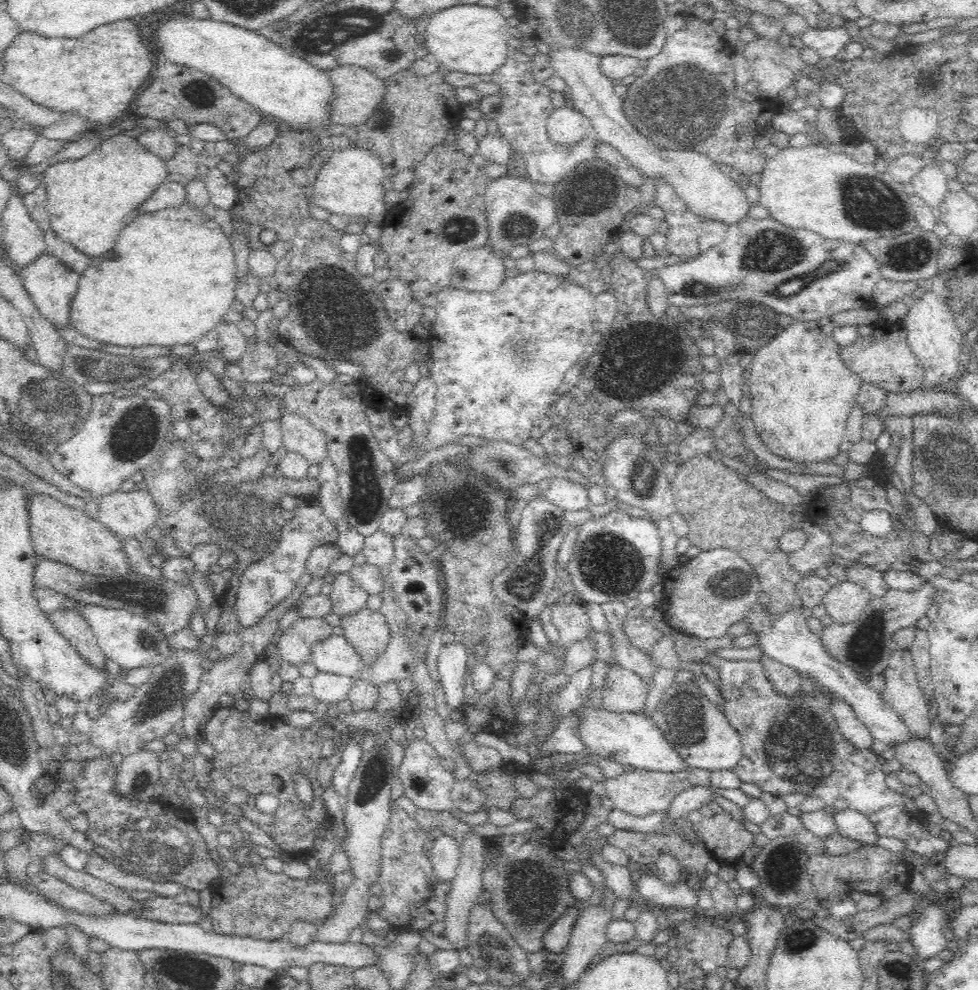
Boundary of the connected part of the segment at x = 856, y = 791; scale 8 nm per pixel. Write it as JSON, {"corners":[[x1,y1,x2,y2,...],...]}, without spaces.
{"corners":[[723,653,721,656,709,656,707,661,718,671,720,682,717,688,722,696,721,712,736,730,741,741,742,759,735,767,735,773,740,777,741,782,752,782,762,791,770,792,776,797,791,792,802,792,805,796,814,795,822,799,822,808,831,816,846,809,861,812,874,826,878,837,900,840,916,856,928,858,948,849,946,835,936,837,924,830,923,821,927,821,926,814,913,806,911,800,908,800,904,794,898,794,886,786,887,774,881,768,880,757,855,748,842,737,834,715,830,713,832,696,817,689,804,697,800,692,780,696,764,673,759,660,734,661,729,654]]}

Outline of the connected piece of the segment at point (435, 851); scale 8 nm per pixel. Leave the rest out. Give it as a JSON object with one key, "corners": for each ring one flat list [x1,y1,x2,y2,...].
{"corners":[[444,834,436,838,429,850,433,874,442,882,450,882,456,876,458,862,459,844,456,839]]}

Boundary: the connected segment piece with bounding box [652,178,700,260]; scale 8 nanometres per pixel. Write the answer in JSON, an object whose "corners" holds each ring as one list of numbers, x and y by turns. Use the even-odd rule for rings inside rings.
{"corners":[[656,178,656,199,652,204,665,214,668,228,664,253,681,259,694,259,700,255,699,219,687,210,676,191,663,178]]}

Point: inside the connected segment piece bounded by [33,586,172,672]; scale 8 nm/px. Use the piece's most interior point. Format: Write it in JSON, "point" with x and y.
{"point":[132,641]}

